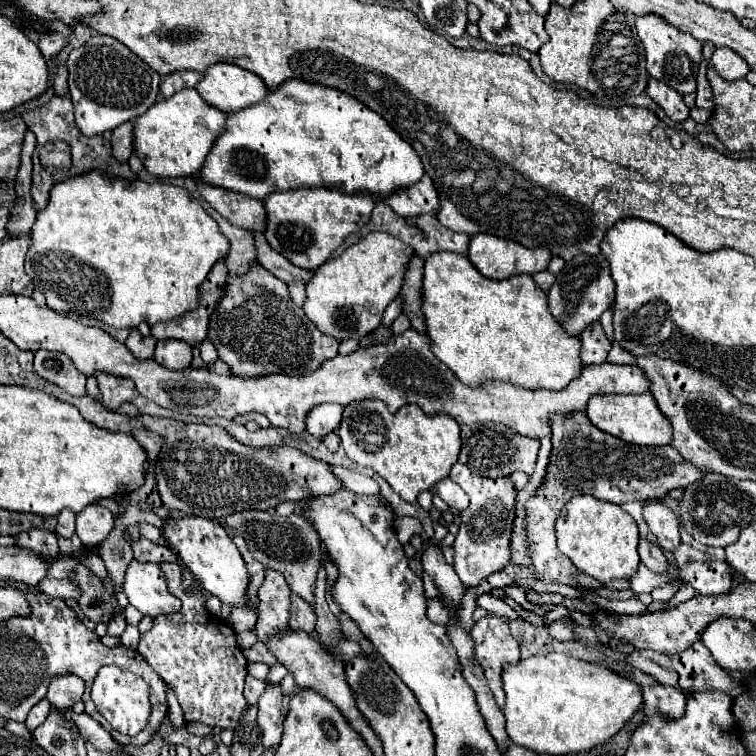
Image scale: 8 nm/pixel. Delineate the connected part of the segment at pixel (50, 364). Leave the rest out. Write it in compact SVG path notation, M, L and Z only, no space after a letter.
M38 350L34 358L34 370L38 376L44 380L60 386L62 390L74 394L74 396L84 396L86 394L86 376L76 370L72 360L64 356L62 352L48 352L48 350Z

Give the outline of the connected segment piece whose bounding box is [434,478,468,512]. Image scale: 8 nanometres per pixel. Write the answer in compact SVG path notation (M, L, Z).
M450 478L440 480L440 482L434 486L434 492L436 492L448 506L456 506L460 512L468 506L468 496L466 496L466 492L464 492L456 482L452 482Z

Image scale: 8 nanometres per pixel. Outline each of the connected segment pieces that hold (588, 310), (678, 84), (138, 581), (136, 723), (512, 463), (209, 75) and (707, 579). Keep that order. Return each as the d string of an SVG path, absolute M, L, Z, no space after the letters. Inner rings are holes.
M578 254L556 274L556 282L548 290L548 304L554 318L562 322L568 334L578 336L586 324L596 322L604 310L614 304L614 280L610 276L608 260L604 254Z
M646 14L636 18L636 30L642 38L644 50L646 50L646 68L648 74L656 80L662 80L670 88L674 88L680 94L690 94L696 90L696 74L702 62L702 42L696 40L690 34L680 32L678 28L666 24L660 16Z
M132 560L126 570L124 592L134 608L152 618L160 614L174 614L180 608L180 600L168 592L166 576L158 564Z
M104 666L96 674L96 680L92 684L92 700L96 704L96 710L110 722L114 730L126 736L136 736L142 732L148 724L150 716L150 688L142 678L136 674L130 674L128 670L120 670L116 666Z
M494 422L474 424L474 426L462 424L460 428L462 428L462 452L458 462L470 466L472 472L478 472L480 476L488 476L488 478L508 476L516 470L522 470L526 474L534 472L536 454L540 448L538 440L520 436L512 428L506 428L504 424L494 424Z
M220 62L206 68L204 78L196 84L196 92L206 104L222 112L238 112L264 100L268 88L256 74L240 66Z
M724 560L686 562L678 568L680 578L702 596L720 596L732 590L732 568Z

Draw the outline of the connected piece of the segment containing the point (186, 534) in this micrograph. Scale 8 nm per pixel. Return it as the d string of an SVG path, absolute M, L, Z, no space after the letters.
M198 516L168 518L164 536L168 538L170 548L182 558L186 568L194 574L194 578L202 584L202 588L208 594L216 596L222 604L232 606L232 608L250 606L250 600L246 596L248 584L250 584L250 574L248 574L246 562L220 522L198 518Z

